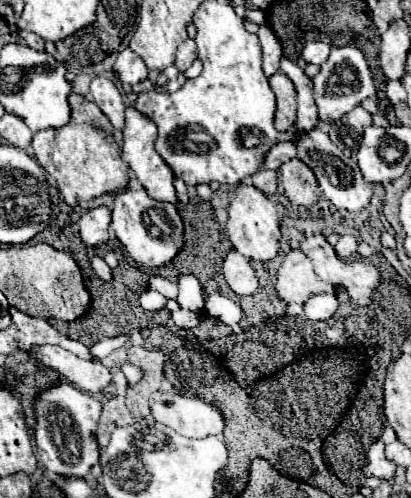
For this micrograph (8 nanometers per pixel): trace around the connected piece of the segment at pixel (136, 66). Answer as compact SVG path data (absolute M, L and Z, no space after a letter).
M125 48L125 50L119 52L113 70L115 70L117 78L123 84L131 84L131 86L137 84L137 82L141 82L141 80L145 80L147 72L149 72L147 66L143 64L143 60L137 54L133 54L133 50L129 50L129 48Z

